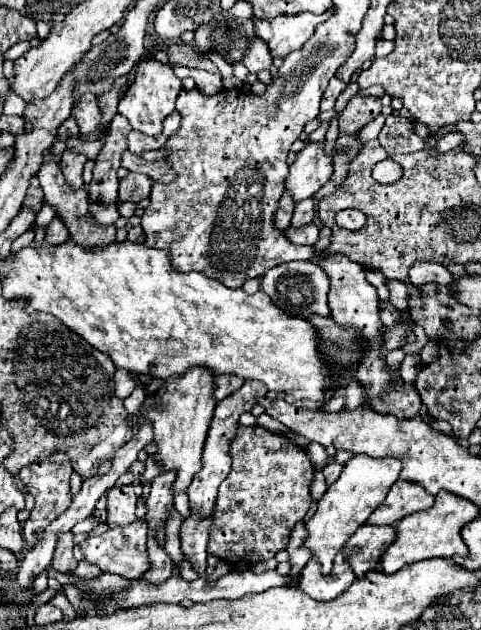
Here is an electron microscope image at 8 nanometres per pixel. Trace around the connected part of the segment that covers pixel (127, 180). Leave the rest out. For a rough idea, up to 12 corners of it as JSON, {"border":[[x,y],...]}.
{"border":[[128,173],[120,181],[120,201],[142,201],[150,177]]}

